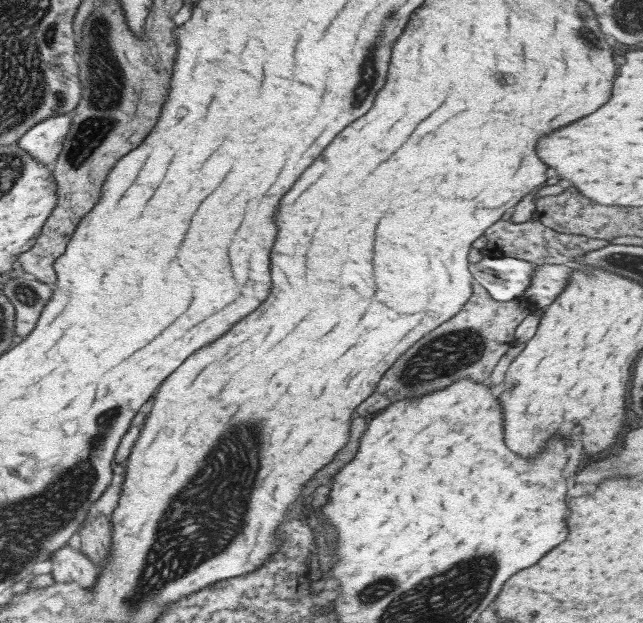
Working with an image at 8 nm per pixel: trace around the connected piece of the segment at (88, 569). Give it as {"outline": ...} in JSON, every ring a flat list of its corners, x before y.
{"outline":[[69,544,52,552,48,560,54,582,72,580,81,588,92,586,98,576,97,568,82,552,79,552,80,549,73,548]]}

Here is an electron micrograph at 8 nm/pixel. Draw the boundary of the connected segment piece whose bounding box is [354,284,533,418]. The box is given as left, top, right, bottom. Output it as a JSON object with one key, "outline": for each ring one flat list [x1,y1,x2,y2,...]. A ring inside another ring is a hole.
{"outline":[[477,284,471,285,471,296,449,319,415,341,403,354,395,359,393,366,381,376,377,388,364,402,355,407,357,416,369,417,379,413,388,404,405,398,415,398,439,388,449,386,460,378,483,382,493,370,495,362,515,343,515,327,533,312,531,302,522,296,507,302,493,300,488,292]]}

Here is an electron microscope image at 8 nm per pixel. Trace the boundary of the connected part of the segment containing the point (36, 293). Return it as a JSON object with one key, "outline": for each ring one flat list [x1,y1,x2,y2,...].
{"outline":[[23,275,9,279,1,293,14,308,14,334,25,337,33,330,52,289,35,278]]}

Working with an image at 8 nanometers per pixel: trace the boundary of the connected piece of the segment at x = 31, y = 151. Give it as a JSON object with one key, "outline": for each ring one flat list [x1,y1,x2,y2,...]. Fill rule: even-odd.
{"outline":[[69,113,49,116,24,132,18,138,17,145,33,160,51,167,61,152,63,139,69,128]]}

